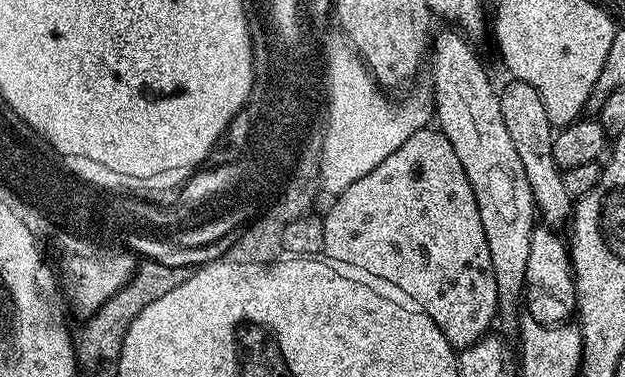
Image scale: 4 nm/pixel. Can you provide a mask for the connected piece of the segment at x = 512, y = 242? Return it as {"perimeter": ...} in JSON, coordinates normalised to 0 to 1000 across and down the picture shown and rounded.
{"perimeter":[[[730,77],[712,80],[718,82],[701,98],[693,151],[693,231],[699,257],[696,316],[706,324],[702,342],[722,374],[722,395],[728,395],[747,459],[747,480],[757,493],[773,618],[779,618],[779,660],[786,660],[800,854],[826,870],[856,599],[853,512],[818,353],[811,347],[797,233],[789,233],[781,194],[750,127],[755,125],[752,106]]]}

